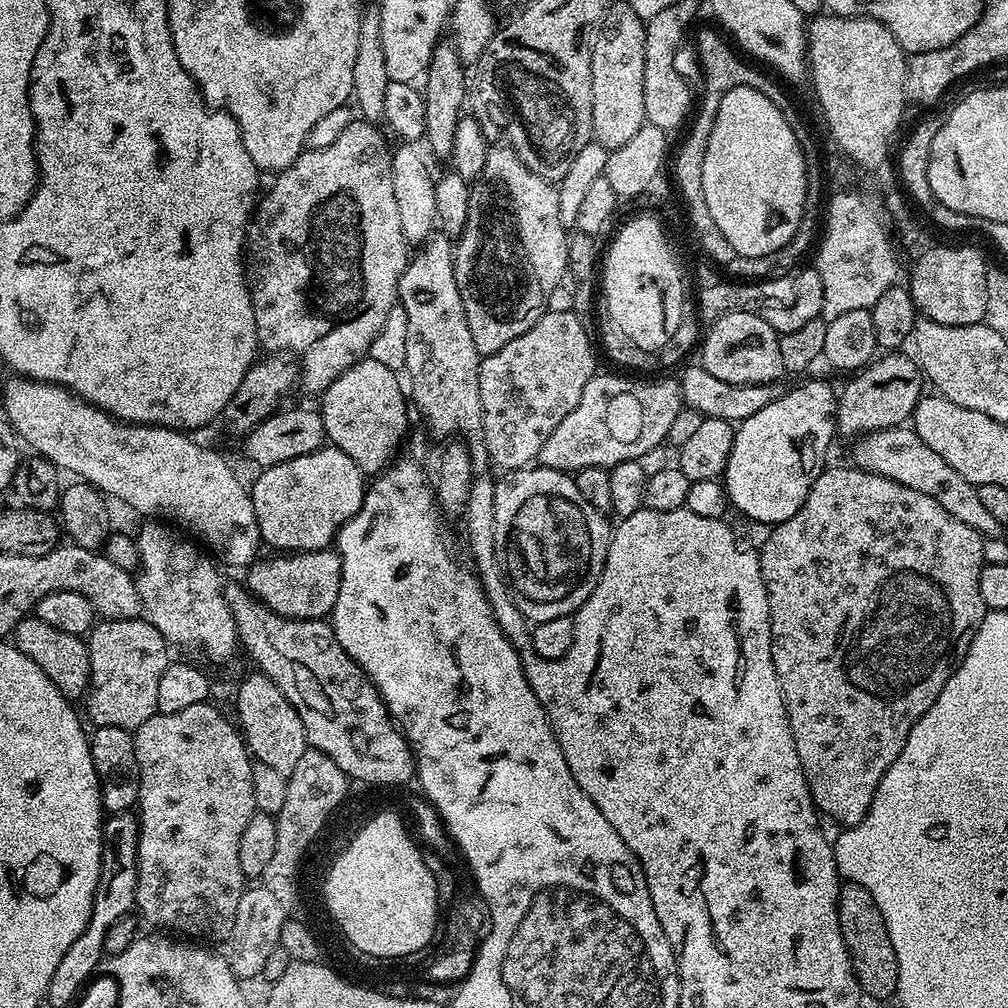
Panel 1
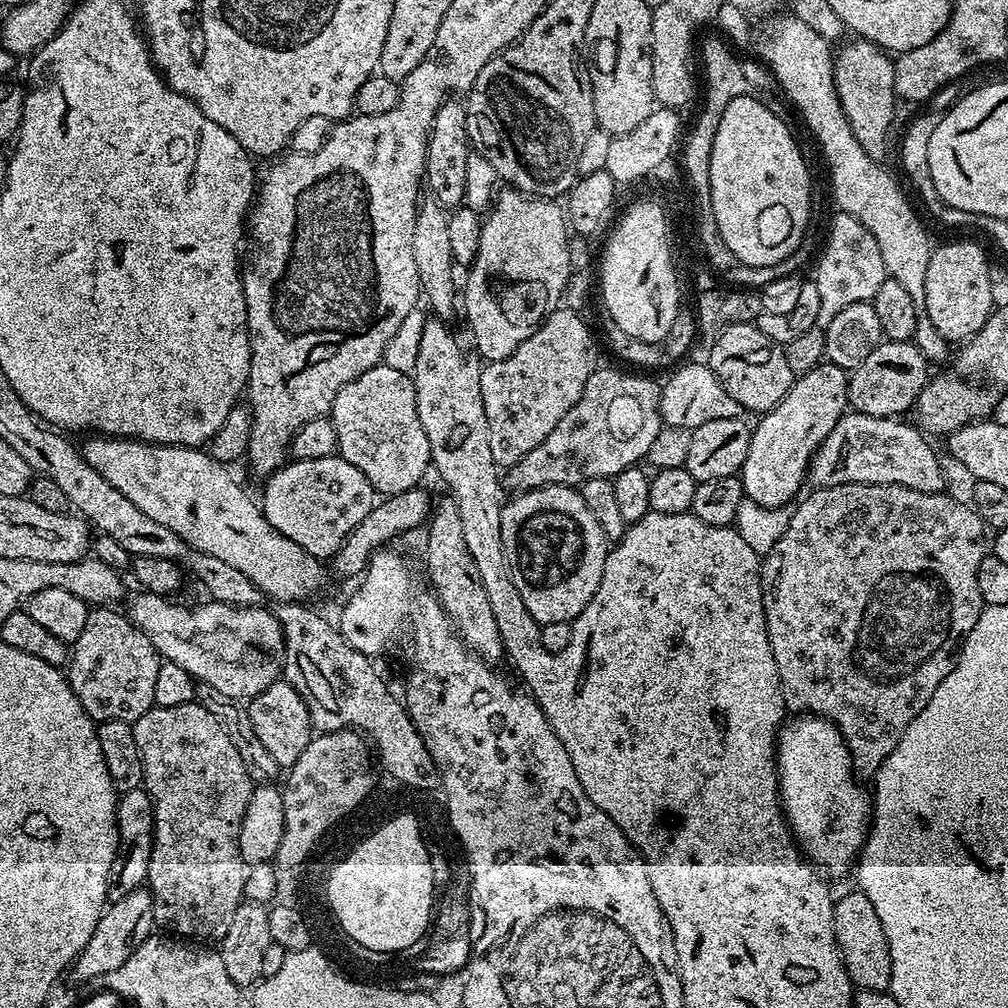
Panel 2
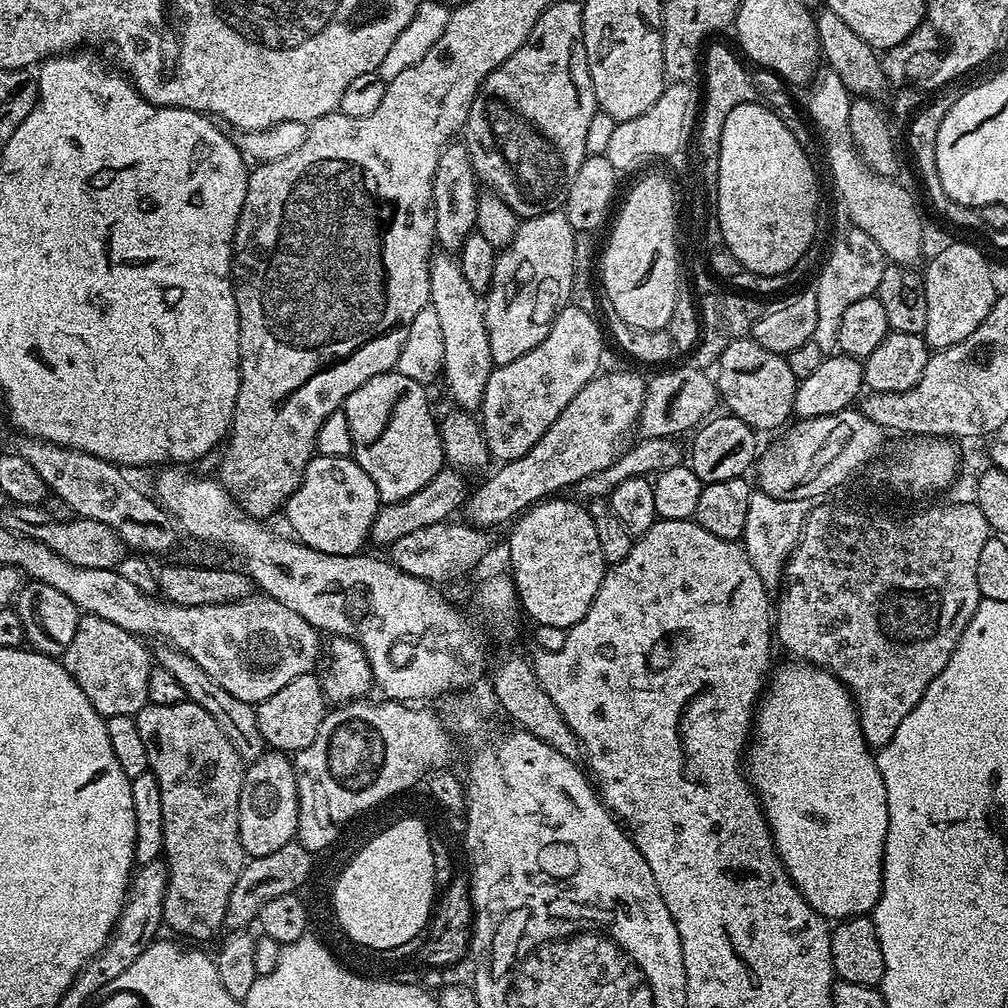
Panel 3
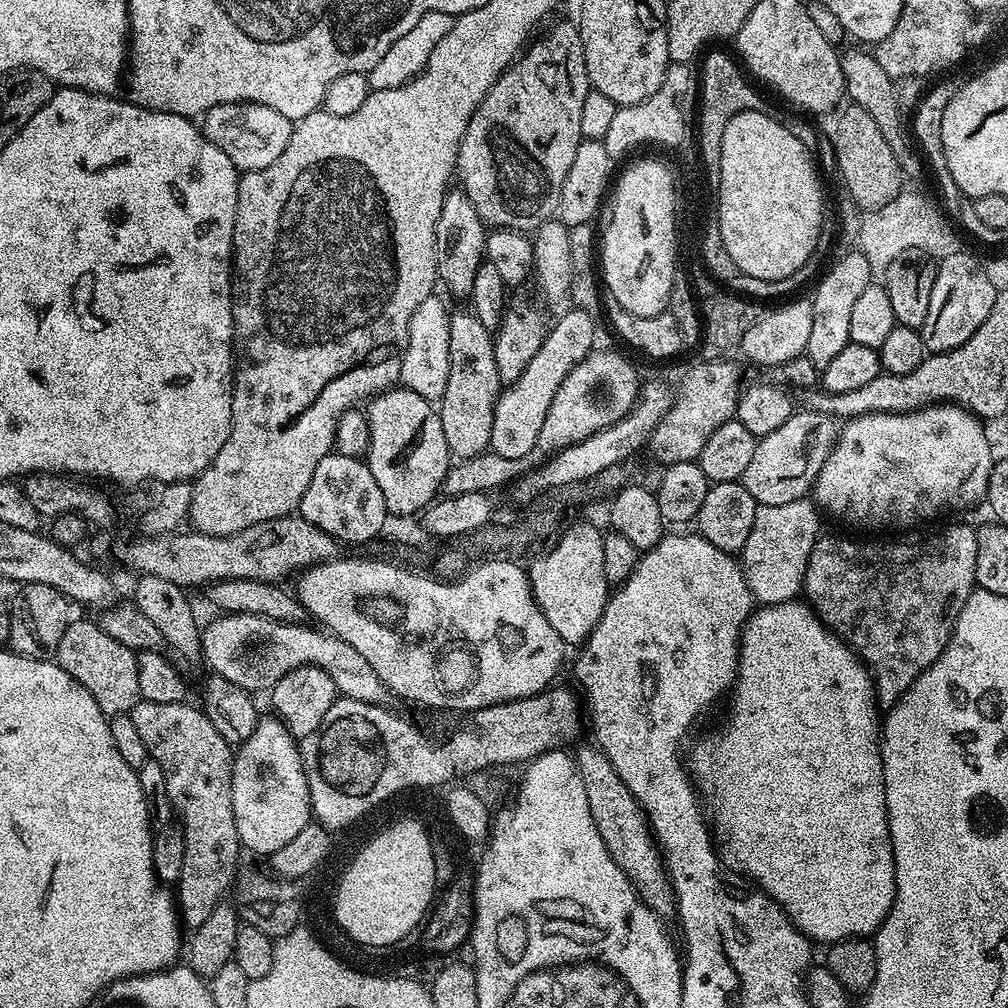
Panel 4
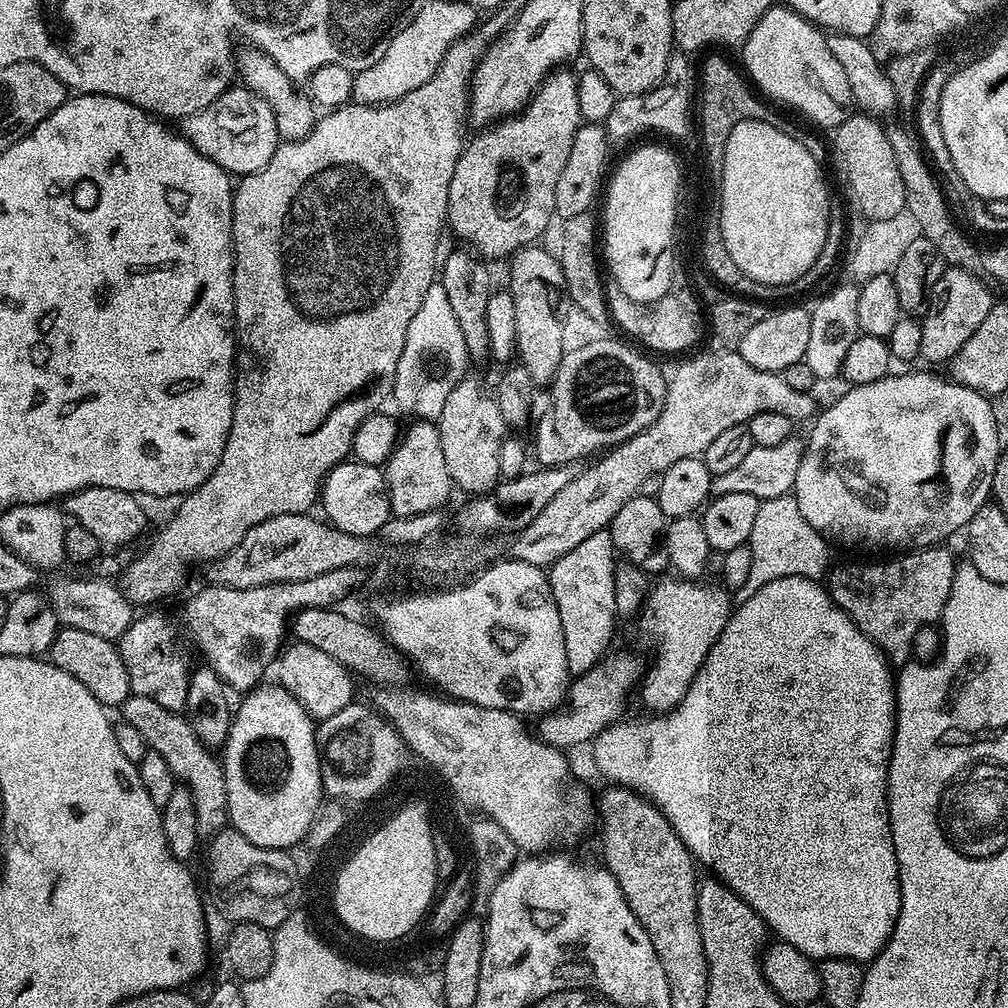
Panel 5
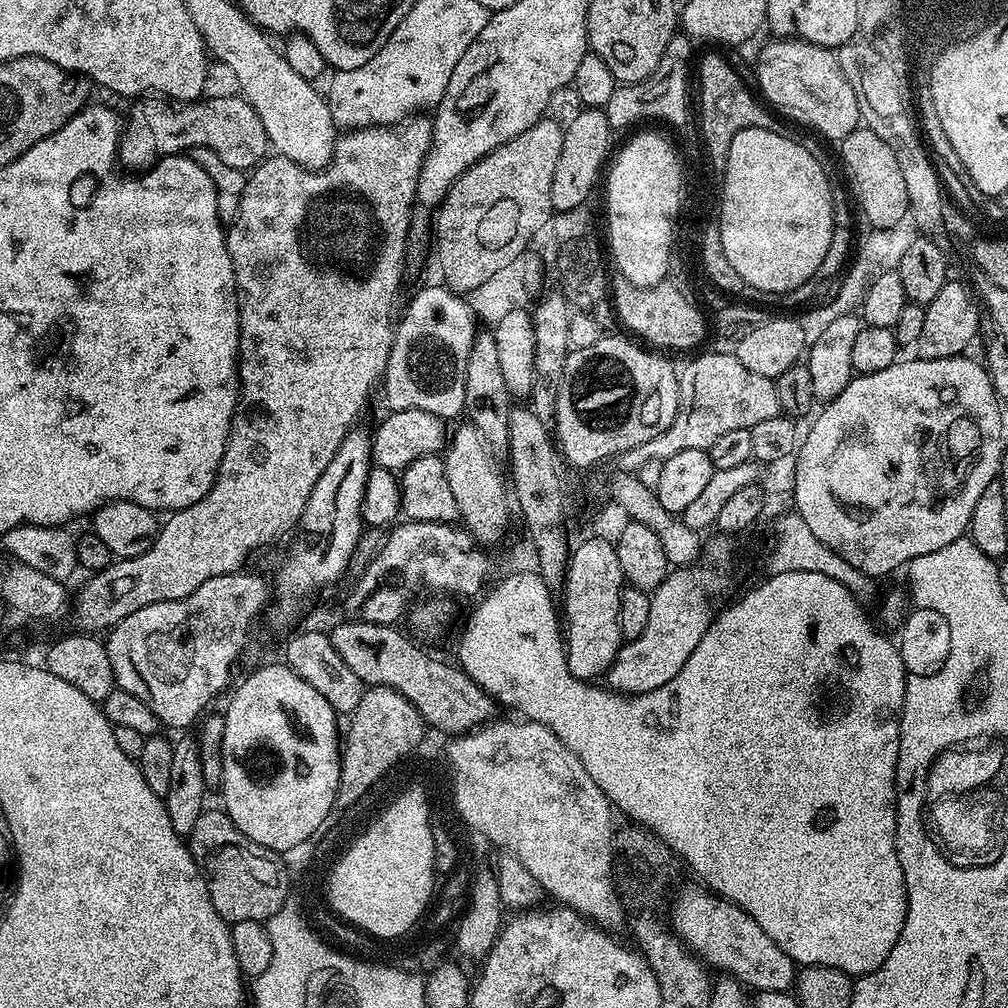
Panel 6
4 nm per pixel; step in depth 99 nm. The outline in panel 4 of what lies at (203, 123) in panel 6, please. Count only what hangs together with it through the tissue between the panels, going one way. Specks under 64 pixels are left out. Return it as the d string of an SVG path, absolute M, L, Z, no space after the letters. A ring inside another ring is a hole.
M219 104L204 113L202 131L241 173L262 170L281 156L292 137L293 121L261 104Z

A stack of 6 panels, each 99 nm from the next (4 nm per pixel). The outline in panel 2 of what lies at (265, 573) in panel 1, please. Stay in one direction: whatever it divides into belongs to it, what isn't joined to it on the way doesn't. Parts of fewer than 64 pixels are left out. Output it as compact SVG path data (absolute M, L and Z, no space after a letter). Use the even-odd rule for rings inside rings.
M417 486L400 492L396 496L390 496L381 499L376 507L370 510L370 514L366 514L366 518L362 518L362 522L358 522L358 526L354 526L354 530L346 538L346 542L338 549L335 556L331 557L330 568L337 572L340 576L359 577L364 569L368 566L373 552L383 546L391 545L395 536L400 536L403 532L408 532L411 528L416 528L425 523L430 515L430 499L423 492L423 487Z

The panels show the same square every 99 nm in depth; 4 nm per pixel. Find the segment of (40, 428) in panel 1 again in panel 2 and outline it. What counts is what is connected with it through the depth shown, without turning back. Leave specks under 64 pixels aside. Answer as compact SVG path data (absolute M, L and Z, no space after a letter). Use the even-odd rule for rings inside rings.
M99 434L93 435L91 438L93 440L82 444L86 462L90 466L94 466L94 470L98 470L98 474L102 474L102 478L106 478L106 482L110 482L110 486L114 486L114 490L118 490L118 494L126 494L126 498L130 498L130 502L134 502L134 506L138 506L138 510L142 510L142 514L154 518L154 522L162 522L162 526L166 526L166 530L174 530L174 534L178 534L178 538L182 538L194 550L210 554L214 558L220 559L221 562L227 562L229 566L242 570L242 574L246 574L246 578L250 578L252 585L259 588L265 597L273 596L273 601L276 602L304 602L309 599L307 596L314 595L323 586L325 565L306 550L302 550L302 546L298 546L298 542L290 542L290 538L278 534L274 530L274 526L270 526L270 522L266 522L264 511L260 509L259 503L255 499L251 500L240 489L239 482L228 473L229 469L216 461L207 451L200 448L183 448L181 444L146 444L143 440L121 440L114 436Z

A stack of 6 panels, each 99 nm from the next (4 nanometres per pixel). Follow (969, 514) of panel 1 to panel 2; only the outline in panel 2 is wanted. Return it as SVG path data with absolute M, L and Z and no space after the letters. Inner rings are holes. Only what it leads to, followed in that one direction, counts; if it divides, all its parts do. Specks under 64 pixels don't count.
M849 411L813 454L807 479L818 488L839 484L897 484L919 492L944 492L944 472L935 450L928 445L929 437L915 423L904 422L900 418Z

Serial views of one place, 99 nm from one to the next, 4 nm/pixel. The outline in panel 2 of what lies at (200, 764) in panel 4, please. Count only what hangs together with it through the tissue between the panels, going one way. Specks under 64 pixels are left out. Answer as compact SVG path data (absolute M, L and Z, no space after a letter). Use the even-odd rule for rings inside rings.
M193 702L182 706L166 706L165 708L153 706L149 712L142 714L142 718L134 721L132 729L134 730L134 738L138 742L138 750L144 767L142 787L151 798L154 806L154 834L152 835L152 853L150 854L146 887L152 894L156 924L159 927L164 927L161 929L167 930L188 942L219 942L226 934L226 930L230 930L234 910L238 910L238 906L245 899L244 871L246 871L246 865L240 857L240 827L242 826L242 818L246 814L248 799L252 797L254 781L250 778L250 774L246 774L246 766L242 766L242 754L238 754L238 750L234 746L232 732L218 717L210 714L210 710L203 703Z

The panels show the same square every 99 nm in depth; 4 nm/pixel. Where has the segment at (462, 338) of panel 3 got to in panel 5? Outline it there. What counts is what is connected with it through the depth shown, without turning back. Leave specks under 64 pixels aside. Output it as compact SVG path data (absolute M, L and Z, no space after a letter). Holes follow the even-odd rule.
M472 374L465 375L458 386L450 390L450 398L446 398L446 406L442 406L438 427L446 470L450 470L453 485L459 491L461 488L464 492L476 492L472 494L491 492L501 479L498 450L506 438L506 425L495 395L489 389L487 392L483 382L475 380Z

